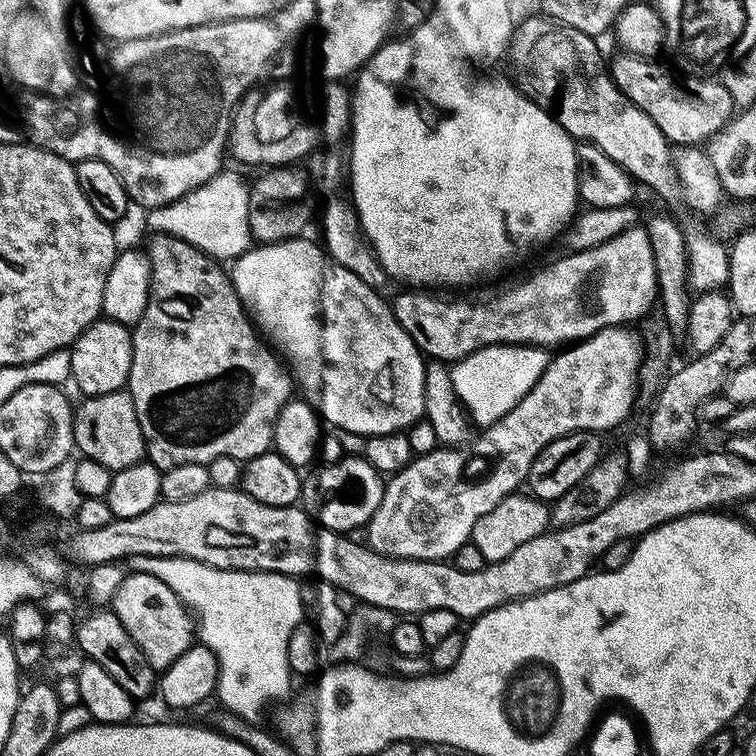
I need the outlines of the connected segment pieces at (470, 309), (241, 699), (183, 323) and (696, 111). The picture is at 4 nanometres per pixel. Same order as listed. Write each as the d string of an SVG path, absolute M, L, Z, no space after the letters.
M635 226L622 230L601 245L562 256L561 260L538 269L533 276L514 282L503 290L478 292L472 301L466 298L440 298L430 290L404 290L392 300L393 314L425 357L453 364L479 349L496 344L530 344L548 350L571 346L607 328L631 325L631 320L646 315L652 308L652 302L657 301L656 267L647 227Z
M130 556L126 564L132 572L145 572L166 582L198 621L199 643L213 652L220 667L214 696L220 699L219 707L223 711L256 722L271 700L280 700L291 690L294 674L286 658L286 645L290 642L290 634L294 634L306 616L301 585L296 585L299 583L293 577L277 572L235 572L181 556Z
M156 234L151 239L153 240L149 242L148 248L146 247L150 273L148 304L144 317L131 329L132 357L130 358L130 378L126 389L132 396L134 410L138 410L138 426L142 426L147 463L163 470L174 466L186 466L186 462L212 466L215 465L215 460L220 460L223 456L228 460L240 460L239 462L253 460L255 456L260 456L272 448L274 422L282 406L288 404L294 396L293 377L282 363L281 357L258 335L248 313L245 312L243 305L236 297L236 292L232 289L229 273L225 269L223 272L220 269L223 267L216 260L176 236Z
M619 54L611 57L610 71L618 90L623 92L638 110L642 110L662 130L670 145L701 145L721 131L734 116L732 95L723 79L711 80L711 75L687 76L684 72L675 72L655 59L643 56Z

